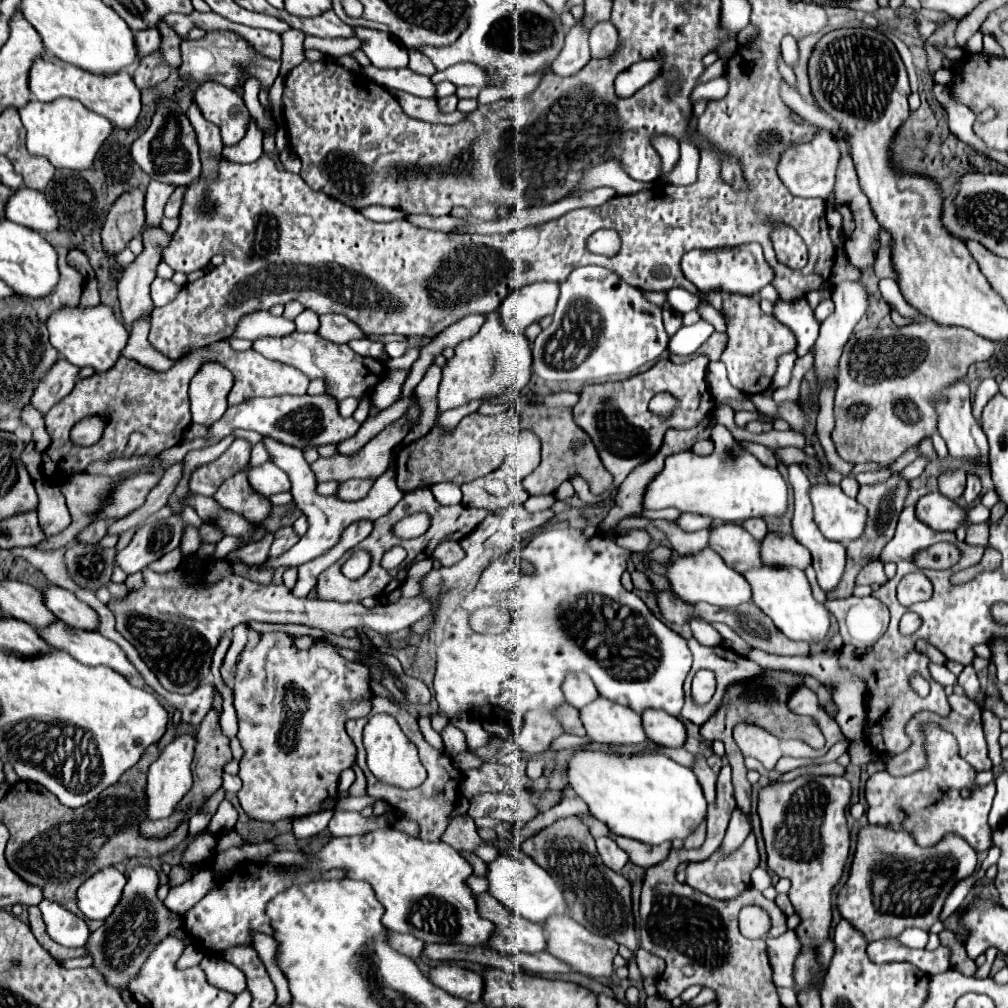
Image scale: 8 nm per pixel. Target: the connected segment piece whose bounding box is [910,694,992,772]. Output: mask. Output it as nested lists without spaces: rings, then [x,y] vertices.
[[[952,694],[948,696],[950,704],[950,714],[948,716],[936,716],[934,712],[920,712],[912,716],[910,722],[938,722],[942,728],[948,728],[958,740],[960,746],[960,756],[980,770],[992,770],[992,762],[986,752],[986,740],[982,732],[982,718],[980,718],[980,708],[968,698],[968,696],[958,696]]]

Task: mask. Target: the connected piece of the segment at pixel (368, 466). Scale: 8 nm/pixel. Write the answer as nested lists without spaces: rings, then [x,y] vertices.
[[[402,416],[400,420],[396,420],[392,424],[374,436],[364,448],[360,448],[356,452],[356,456],[342,456],[342,454],[334,454],[330,458],[318,458],[314,464],[310,464],[316,482],[328,482],[328,480],[336,480],[336,482],[344,482],[350,478],[378,478],[380,474],[384,474],[384,470],[388,470],[388,466],[392,464],[392,450],[400,444],[406,434],[408,434],[408,426],[410,426],[412,418],[410,416]]]

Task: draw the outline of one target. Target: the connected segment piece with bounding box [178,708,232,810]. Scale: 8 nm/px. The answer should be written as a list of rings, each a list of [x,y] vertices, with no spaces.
[[[212,708],[198,730],[198,748],[194,756],[194,786],[178,808],[200,808],[208,796],[222,786],[222,768],[232,760],[228,738],[220,730],[220,714]]]

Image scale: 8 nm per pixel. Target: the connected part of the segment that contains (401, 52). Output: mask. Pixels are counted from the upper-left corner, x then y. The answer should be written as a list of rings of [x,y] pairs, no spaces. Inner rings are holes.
[[[354,28],[362,40],[362,50],[376,68],[404,68],[408,66],[408,50],[396,42],[388,32],[376,32],[368,28]]]

